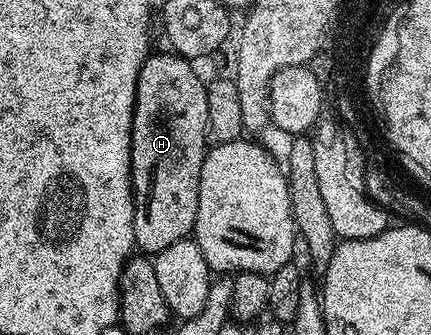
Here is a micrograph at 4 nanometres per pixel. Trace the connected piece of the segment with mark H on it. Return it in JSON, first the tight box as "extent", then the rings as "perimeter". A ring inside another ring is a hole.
{"extent":[132,51,208,255],"perimeter":[[[171,51],[153,52],[144,61],[138,75],[136,106],[132,116],[132,188],[136,199],[134,239],[136,249],[144,255],[161,253],[170,243],[185,240],[196,228],[198,183],[208,140],[208,116],[205,78],[196,74],[191,60]]]}

